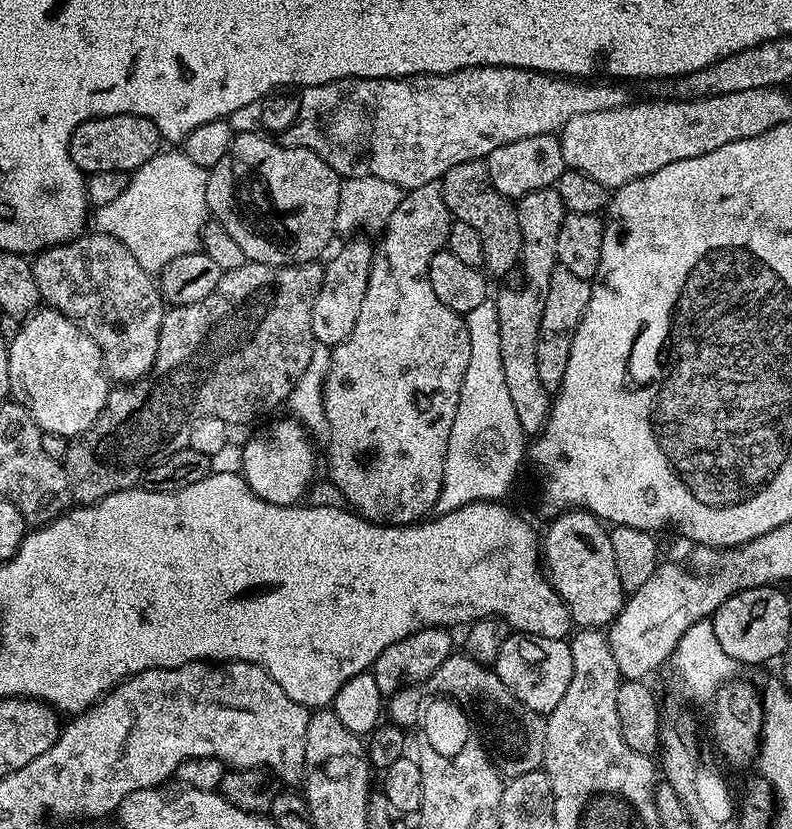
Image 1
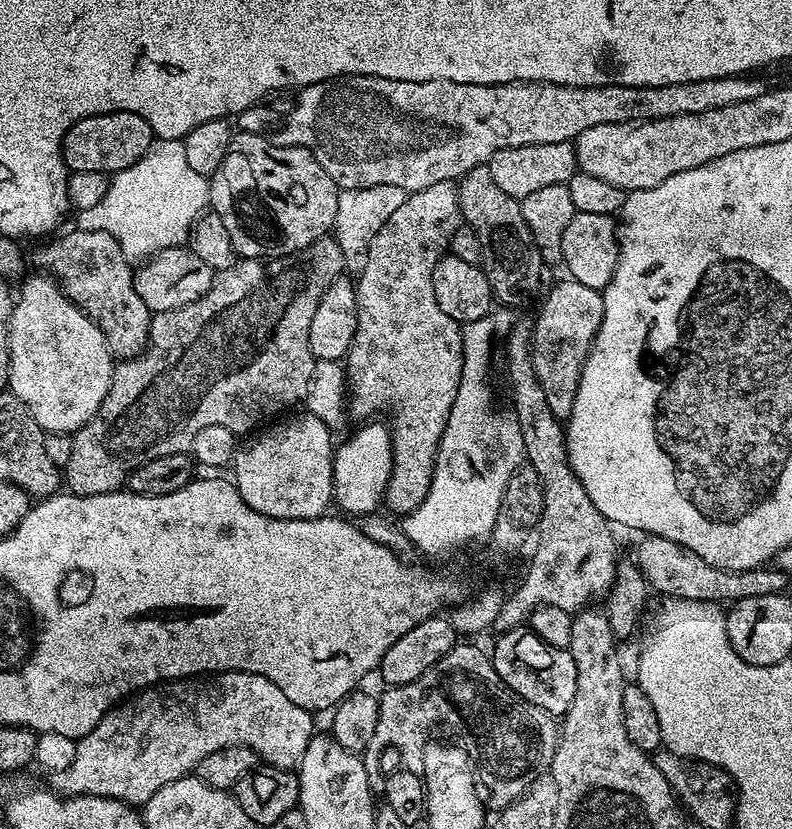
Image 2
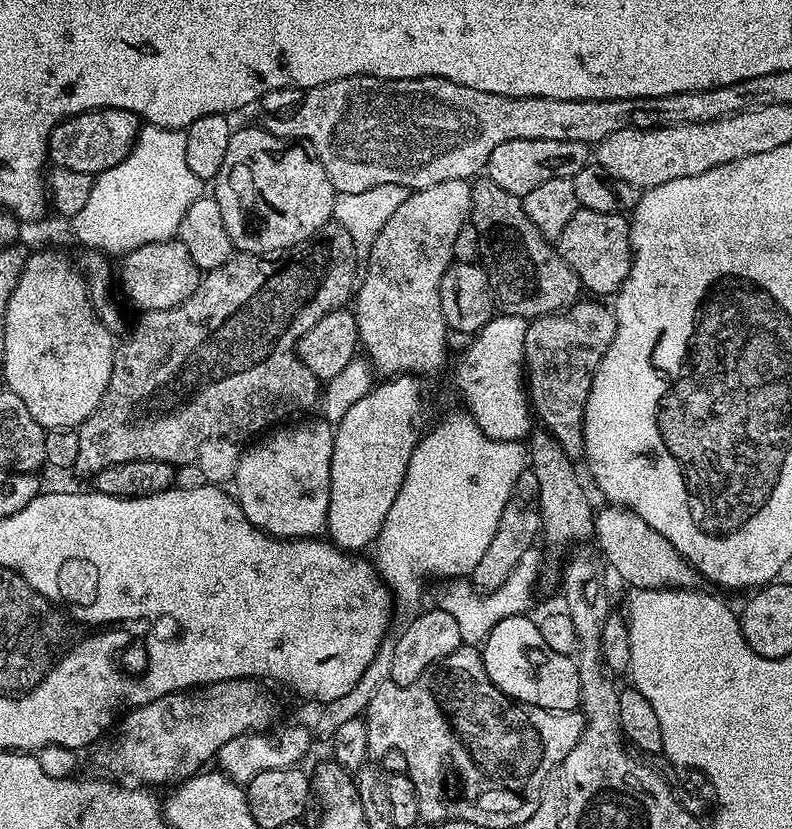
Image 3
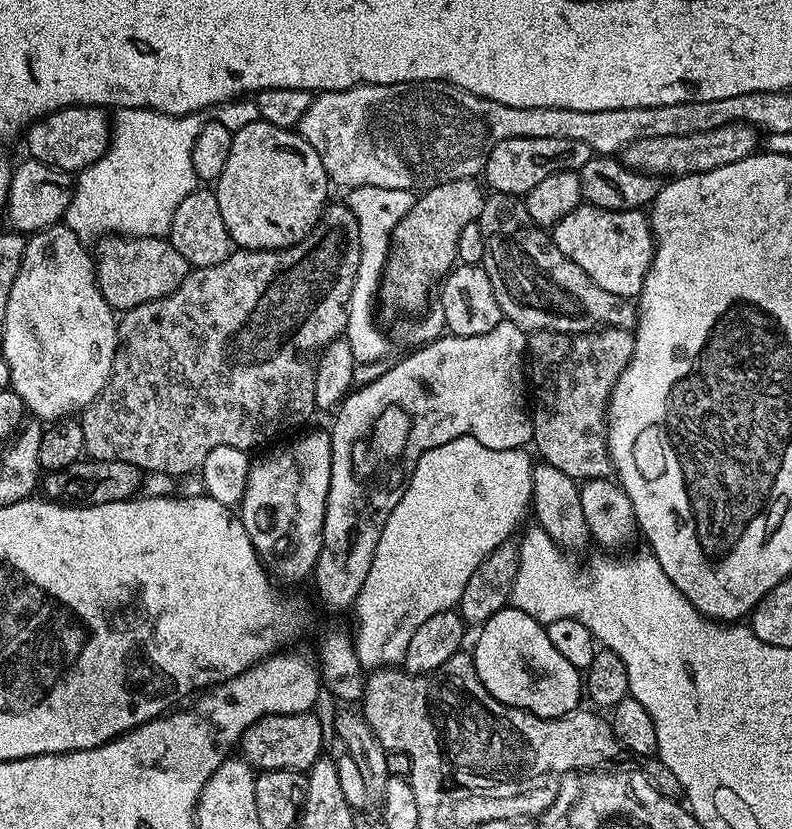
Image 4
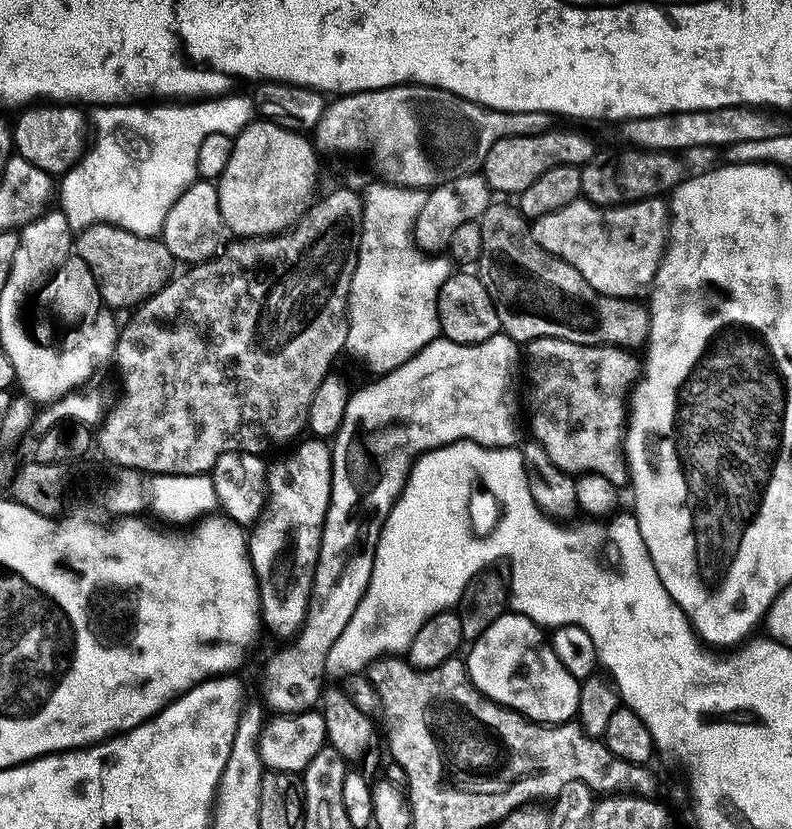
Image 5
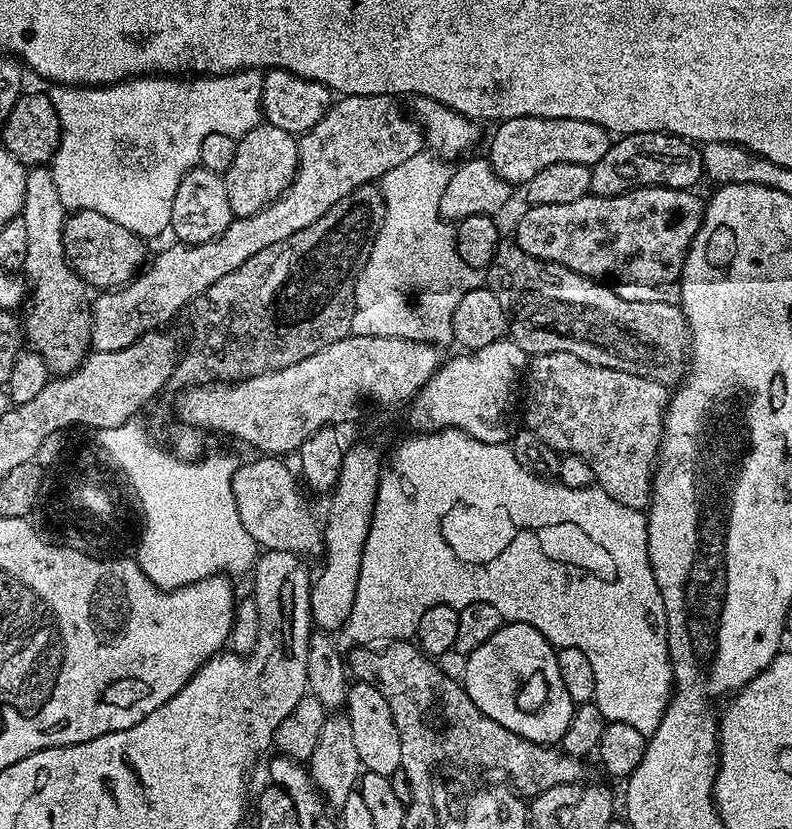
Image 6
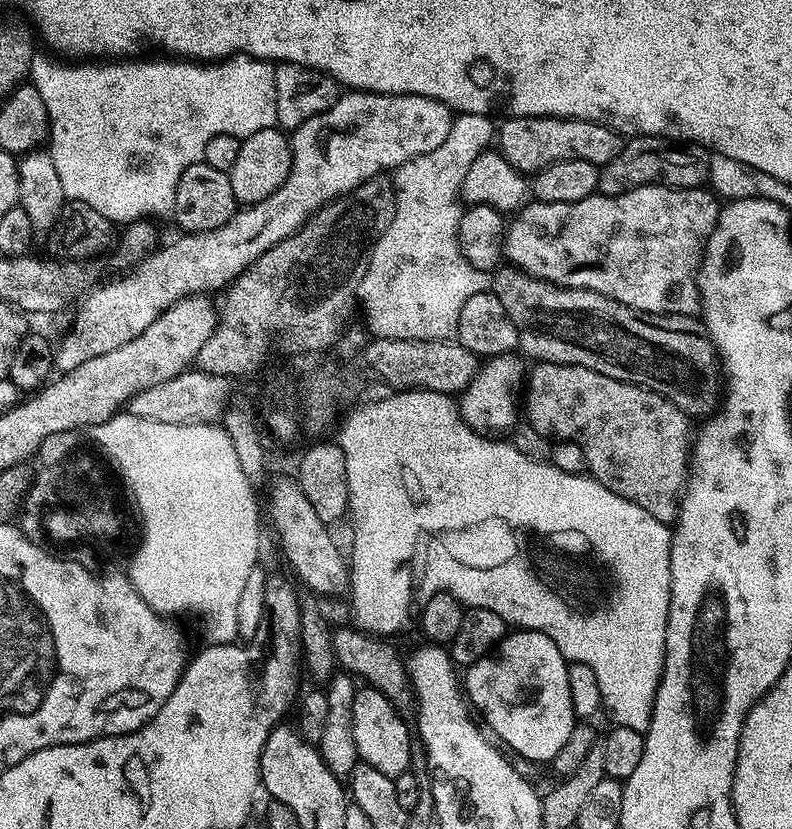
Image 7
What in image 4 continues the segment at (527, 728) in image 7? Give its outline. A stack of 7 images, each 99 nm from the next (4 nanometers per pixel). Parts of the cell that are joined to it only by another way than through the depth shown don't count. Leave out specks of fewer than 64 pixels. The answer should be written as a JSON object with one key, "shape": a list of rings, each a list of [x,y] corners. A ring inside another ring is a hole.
{"shape":[[[509,606],[498,610],[479,632],[476,649],[471,649],[470,655],[476,664],[478,678],[482,678],[482,686],[486,686],[498,702],[549,718],[565,716],[581,707],[581,669],[570,666],[570,662],[554,650],[545,625],[530,618],[521,608]]]}

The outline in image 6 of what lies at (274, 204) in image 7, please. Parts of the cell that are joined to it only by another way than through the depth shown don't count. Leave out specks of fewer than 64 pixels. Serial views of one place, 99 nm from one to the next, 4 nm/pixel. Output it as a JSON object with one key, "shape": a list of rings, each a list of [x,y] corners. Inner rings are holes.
{"shape":[[[340,96],[324,115],[322,122],[318,122],[299,137],[300,168],[296,171],[291,187],[283,196],[279,196],[258,214],[233,219],[232,225],[216,240],[205,244],[173,243],[173,248],[168,248],[153,258],[152,265],[150,260],[136,279],[122,288],[104,290],[97,295],[100,297],[94,300],[90,308],[91,347],[98,352],[113,352],[130,346],[145,332],[164,326],[183,304],[191,305],[197,298],[203,297],[204,292],[214,286],[214,282],[218,282],[218,278],[241,271],[247,265],[244,263],[251,256],[258,255],[263,248],[275,249],[294,233],[318,222],[318,218],[322,218],[322,214],[326,214],[330,206],[342,202],[342,198],[346,198],[354,190],[364,184],[379,181],[380,177],[394,170],[394,166],[402,166],[402,162],[421,155],[426,144],[421,125],[411,115],[404,116],[403,110],[396,104],[399,103],[395,99],[386,96]]]}

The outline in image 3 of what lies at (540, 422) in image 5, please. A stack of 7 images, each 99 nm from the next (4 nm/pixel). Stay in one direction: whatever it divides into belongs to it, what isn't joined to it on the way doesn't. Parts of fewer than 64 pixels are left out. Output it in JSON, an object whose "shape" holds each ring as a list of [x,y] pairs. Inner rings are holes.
{"shape":[[[581,298],[563,312],[536,317],[529,323],[524,339],[526,391],[535,419],[537,416],[544,423],[541,425],[573,458],[584,450],[584,415],[594,374],[616,336],[615,311],[599,299],[588,299],[592,300]]]}

